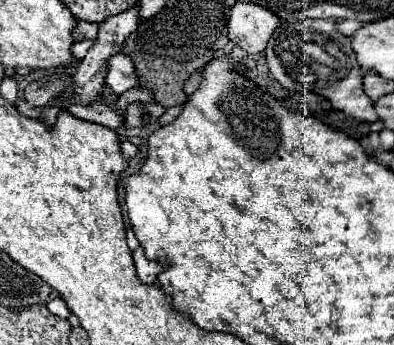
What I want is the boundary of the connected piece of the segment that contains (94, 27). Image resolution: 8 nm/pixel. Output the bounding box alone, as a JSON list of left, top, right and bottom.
[75,22,99,40]

